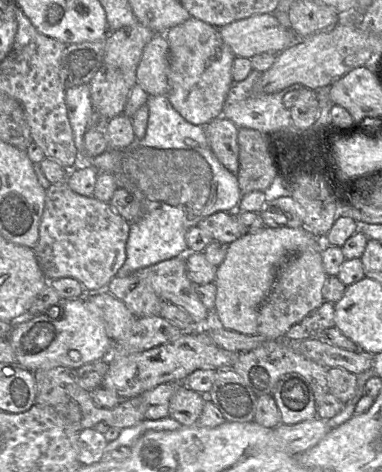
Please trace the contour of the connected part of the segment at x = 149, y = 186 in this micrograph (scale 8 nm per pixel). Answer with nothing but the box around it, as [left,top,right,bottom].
[65,84,242,276]

